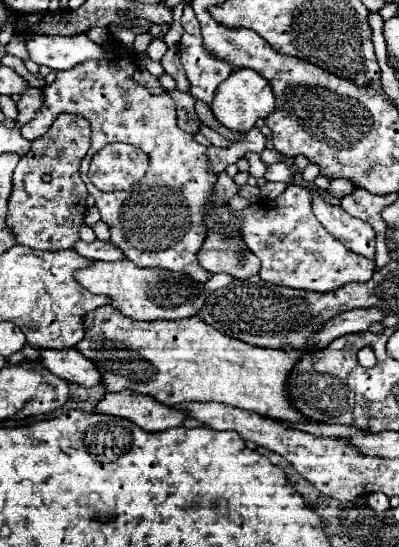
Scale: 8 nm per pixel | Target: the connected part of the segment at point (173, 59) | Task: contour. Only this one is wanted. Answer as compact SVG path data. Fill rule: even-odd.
M169 48L161 60L161 66L165 68L165 72L177 82L177 88L183 90L183 92L189 92L189 80L185 76L185 70L183 70L183 64L179 60L179 52L175 48Z

